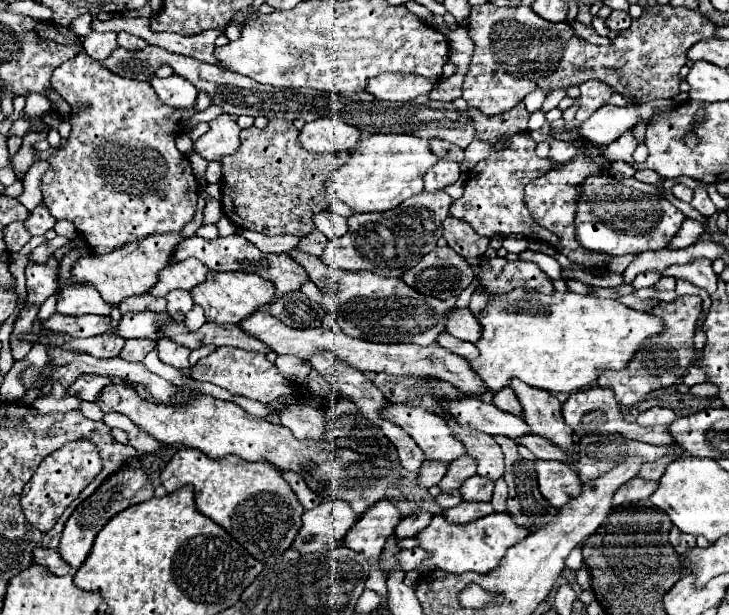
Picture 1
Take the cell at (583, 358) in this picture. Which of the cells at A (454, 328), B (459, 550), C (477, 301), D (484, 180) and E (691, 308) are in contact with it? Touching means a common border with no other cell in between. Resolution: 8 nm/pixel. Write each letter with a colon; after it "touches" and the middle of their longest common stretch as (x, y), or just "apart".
A: touches (480, 328)
B: apart
C: touches (483, 307)
D: apart
E: touches (637, 349)

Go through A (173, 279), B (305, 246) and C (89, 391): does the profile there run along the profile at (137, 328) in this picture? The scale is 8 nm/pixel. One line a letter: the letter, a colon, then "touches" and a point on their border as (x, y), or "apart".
A: apart
B: apart
C: apart

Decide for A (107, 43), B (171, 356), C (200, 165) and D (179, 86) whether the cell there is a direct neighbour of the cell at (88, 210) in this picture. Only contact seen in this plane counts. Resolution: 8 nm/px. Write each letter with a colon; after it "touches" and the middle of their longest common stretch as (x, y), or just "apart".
A: touches (90, 56)
B: apart
C: touches (192, 170)
D: touches (164, 102)

